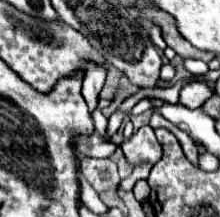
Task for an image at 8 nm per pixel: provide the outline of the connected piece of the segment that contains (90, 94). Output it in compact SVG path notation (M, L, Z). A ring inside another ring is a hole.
M88 63L84 85L82 85L82 95L90 107L90 113L98 107L98 93L104 87L104 79L106 79L106 71L100 65Z

